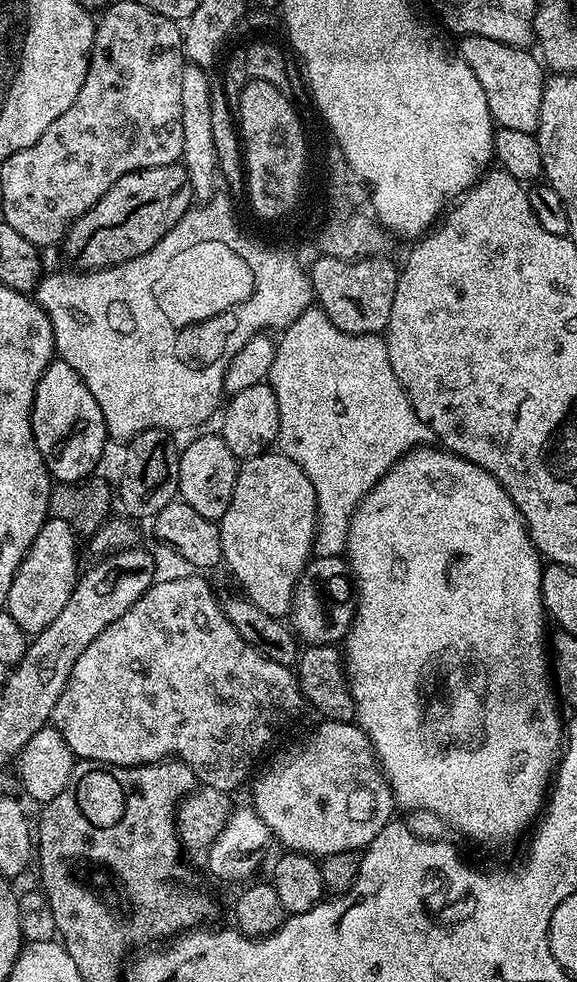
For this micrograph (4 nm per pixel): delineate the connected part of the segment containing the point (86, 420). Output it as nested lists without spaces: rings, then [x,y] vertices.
[[[59,358],[46,366],[36,387],[32,403],[32,433],[53,481],[69,484],[86,480],[99,469],[96,467],[104,456],[104,444],[109,443],[102,409],[98,402],[94,402],[94,394],[86,390],[86,382],[78,378],[78,370],[73,370]]]

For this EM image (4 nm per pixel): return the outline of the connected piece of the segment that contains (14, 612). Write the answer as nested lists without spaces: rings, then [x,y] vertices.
[[[49,518],[44,521],[42,530],[38,530],[38,538],[34,538],[26,558],[22,558],[14,574],[14,582],[10,582],[6,611],[24,632],[35,634],[46,630],[46,626],[62,614],[66,602],[70,602],[70,594],[76,588],[78,579],[76,540],[78,533],[69,524]]]

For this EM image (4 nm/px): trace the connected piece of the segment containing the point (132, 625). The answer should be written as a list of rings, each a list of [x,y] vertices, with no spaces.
[[[192,575],[196,576],[176,576],[173,580],[157,579],[148,587],[146,594],[142,594],[142,598],[138,598],[138,602],[134,602],[134,606],[130,606],[130,610],[126,610],[122,618],[118,618],[118,622],[110,622],[110,626],[106,626],[106,630],[102,630],[102,634],[98,634],[98,638],[94,638],[94,642],[90,642],[86,650],[82,650],[82,655],[78,662],[74,662],[74,670],[54,706],[51,723],[60,731],[62,738],[66,738],[66,746],[70,746],[72,755],[80,760],[91,760],[100,766],[133,768],[139,764],[153,764],[159,760],[175,758],[186,762],[186,766],[196,771],[197,781],[203,787],[232,794],[244,779],[247,781],[253,775],[252,767],[255,766],[256,759],[267,750],[276,731],[283,724],[290,723],[299,714],[300,707],[305,707],[306,701],[300,695],[300,681],[296,679],[295,671],[289,665],[270,662],[270,658],[258,654],[258,650],[254,650],[254,646],[250,646],[250,642],[246,642],[246,638],[242,638],[242,634],[234,630],[234,626],[230,626],[230,618],[226,618],[221,601],[218,596],[216,600],[211,586],[200,577],[203,575]]]

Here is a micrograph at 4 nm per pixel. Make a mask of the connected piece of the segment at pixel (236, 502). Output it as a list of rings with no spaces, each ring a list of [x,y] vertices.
[[[279,450],[247,457],[237,467],[230,506],[218,523],[223,563],[244,587],[243,595],[266,614],[287,617],[298,578],[313,559],[312,543],[317,533],[314,486],[310,486],[302,466]]]

